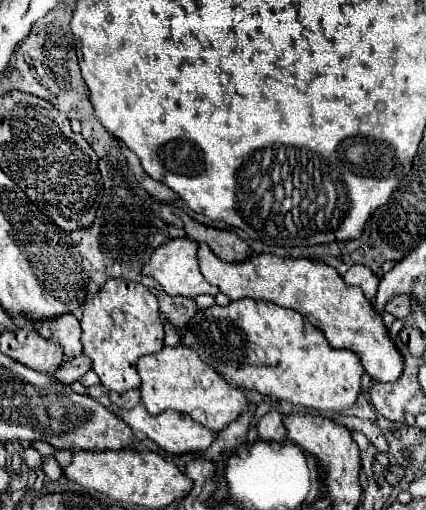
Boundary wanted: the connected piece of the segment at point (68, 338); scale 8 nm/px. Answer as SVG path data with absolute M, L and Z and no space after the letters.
M68 313L60 315L56 319L32 319L32 325L36 331L50 341L56 341L62 345L66 359L74 359L82 355L82 343L80 343L80 321Z

